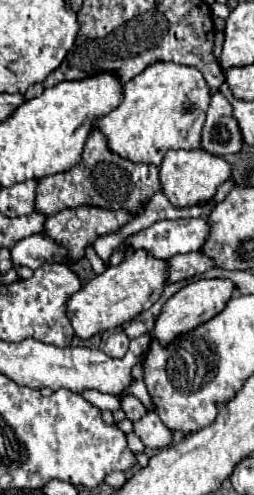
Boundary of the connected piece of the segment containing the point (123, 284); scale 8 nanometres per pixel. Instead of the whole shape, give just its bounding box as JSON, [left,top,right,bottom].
[67,251,167,339]

